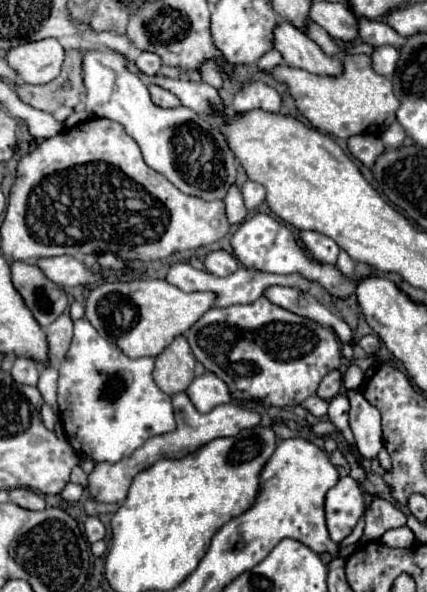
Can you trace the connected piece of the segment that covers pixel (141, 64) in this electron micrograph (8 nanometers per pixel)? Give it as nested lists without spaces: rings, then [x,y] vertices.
[[[142,51],[142,53],[138,55],[138,59],[136,59],[136,65],[138,65],[138,69],[140,69],[142,73],[146,73],[146,75],[156,75],[156,73],[160,71],[162,59],[160,59],[156,53],[146,53],[146,51]]]

